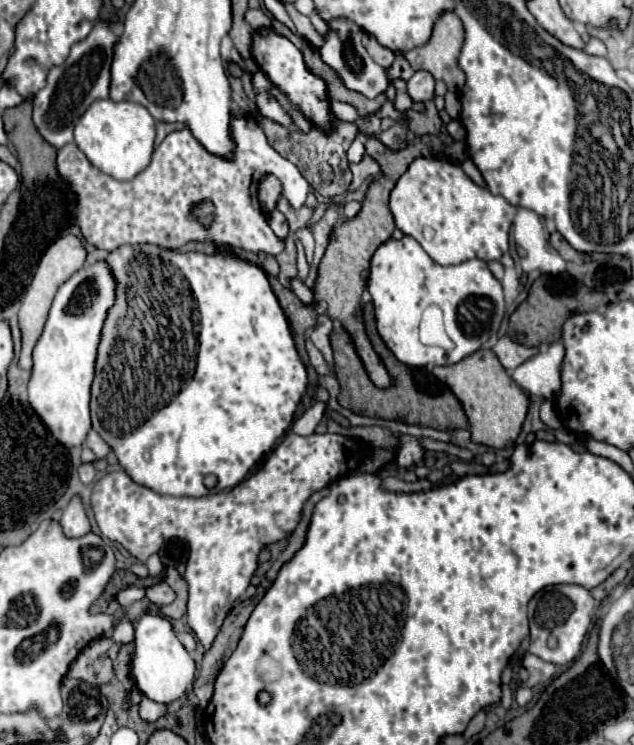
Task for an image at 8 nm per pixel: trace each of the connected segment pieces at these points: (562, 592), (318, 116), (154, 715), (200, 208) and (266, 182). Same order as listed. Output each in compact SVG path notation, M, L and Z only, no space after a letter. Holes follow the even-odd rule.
M560 584L560 586L548 586L540 590L528 604L528 620L530 620L530 652L538 658L552 662L556 666L568 666L574 662L574 658L582 650L582 642L588 634L588 628L592 624L592 612L594 612L594 598L592 594L574 584ZM554 634L558 638L558 648L550 650L546 646L548 636Z
M260 28L252 36L252 58L258 64L258 68L268 76L268 80L278 86L290 102L322 132L334 132L338 118L332 112L330 96L328 96L328 84L324 78L314 74L304 60L304 54L282 34L278 34L272 28Z
M146 696L142 698L142 702L140 702L140 718L142 718L144 722L156 722L158 718L162 718L162 716L166 716L166 714L168 714L168 706L166 706L166 704L152 702L152 700L148 700Z
M204 202L204 204L194 206L194 214L196 214L196 218L198 218L202 224L208 224L208 222L210 222L212 212L214 212L214 206L212 206L210 202Z
M264 176L260 180L260 188L258 188L258 200L262 204L262 210L266 214L270 214L272 210L276 210L276 200L280 196L280 182L274 176Z

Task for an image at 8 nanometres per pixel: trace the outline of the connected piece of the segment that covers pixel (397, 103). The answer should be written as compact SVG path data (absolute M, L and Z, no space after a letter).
M393 80L390 82L394 88L396 88L396 97L394 100L394 106L399 111L406 111L413 105L411 98L406 94L406 81Z

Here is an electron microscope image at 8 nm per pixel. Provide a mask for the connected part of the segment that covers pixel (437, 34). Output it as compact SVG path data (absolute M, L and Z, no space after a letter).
M446 10L440 14L440 18L436 20L434 24L434 30L432 30L432 36L430 40L424 44L424 46L418 46L414 48L412 52L406 52L406 58L408 62L412 64L414 70L426 70L430 72L436 80L444 80L448 90L452 92L460 92L464 88L464 82L466 82L466 76L458 66L458 54L460 54L460 48L462 48L462 42L464 42L464 28L462 28L462 22L460 18Z

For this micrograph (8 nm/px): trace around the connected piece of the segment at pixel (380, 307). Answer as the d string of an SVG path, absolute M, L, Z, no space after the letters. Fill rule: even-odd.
M404 236L402 240L388 240L376 250L372 256L368 292L374 300L378 334L400 362L416 368L460 362L480 350L482 344L498 332L504 318L502 284L492 276L486 262L474 258L456 266L440 266L428 258L424 248L410 236ZM430 304L438 304L444 312L444 326L454 342L452 350L424 346L418 340L420 318Z

